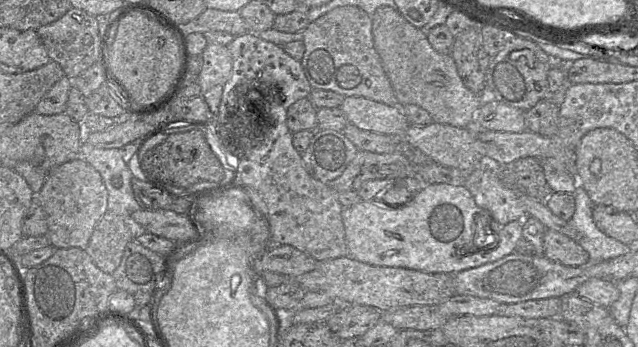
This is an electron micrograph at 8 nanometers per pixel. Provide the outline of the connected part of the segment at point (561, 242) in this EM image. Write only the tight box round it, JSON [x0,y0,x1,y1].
[543,229,591,267]

